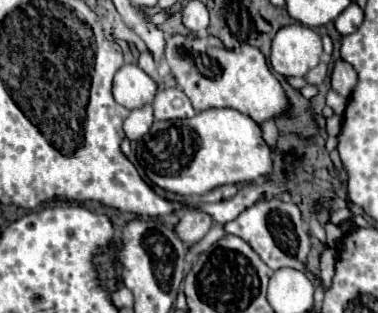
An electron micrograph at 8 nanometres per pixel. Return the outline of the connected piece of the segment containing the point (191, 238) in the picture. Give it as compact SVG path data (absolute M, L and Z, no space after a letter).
M186 209L180 221L176 223L174 231L182 243L194 245L210 231L210 227L212 227L212 219L208 215L202 215L200 211L194 209Z

